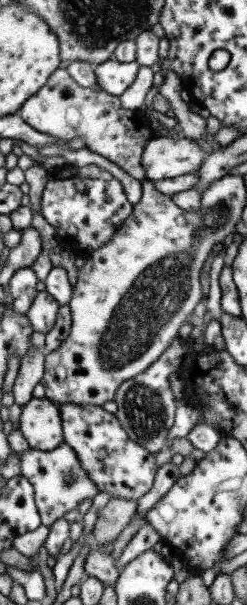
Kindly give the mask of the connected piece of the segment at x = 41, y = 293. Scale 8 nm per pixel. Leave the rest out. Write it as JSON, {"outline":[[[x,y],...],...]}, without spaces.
{"outline":[[[41,287],[26,311],[26,318],[33,331],[48,333],[52,329],[59,309],[59,303]]]}

